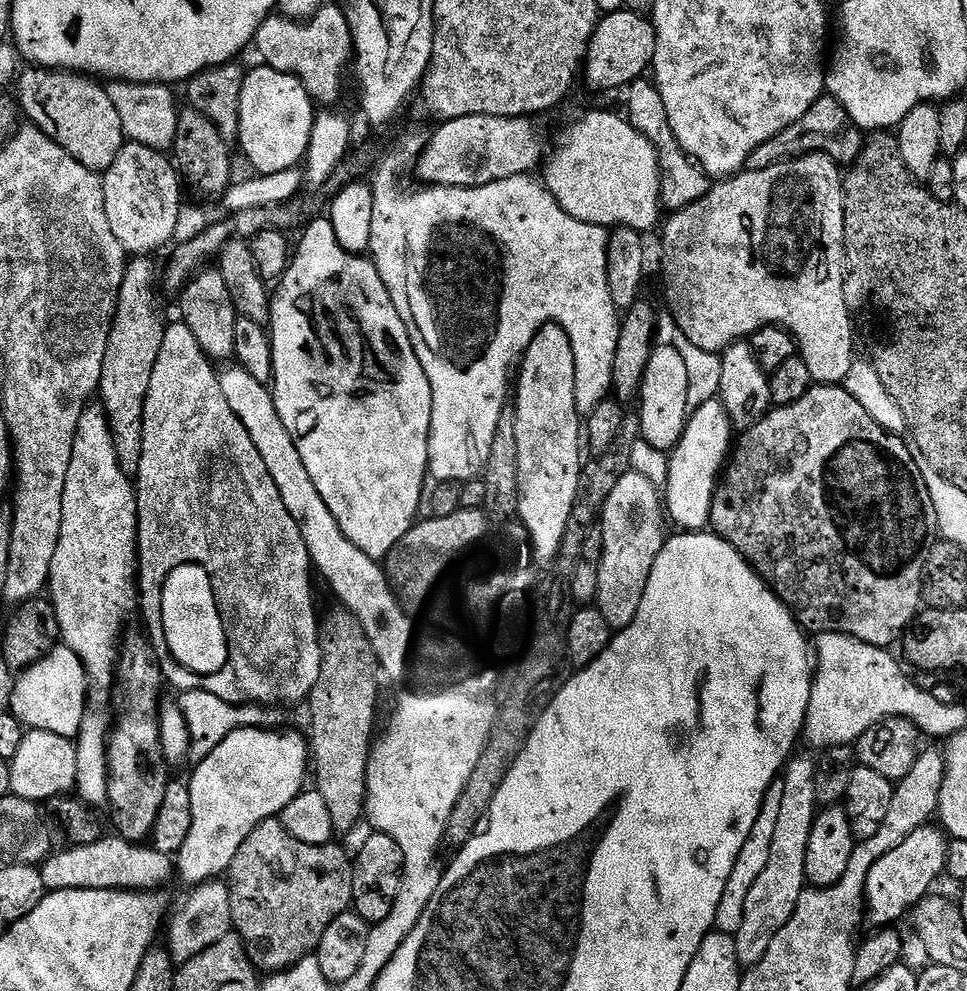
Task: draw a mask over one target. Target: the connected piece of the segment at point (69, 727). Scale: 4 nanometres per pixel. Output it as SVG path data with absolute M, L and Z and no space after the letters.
M57 646L37 664L15 677L8 707L25 729L33 732L46 730L50 734L75 738L84 721L84 713L90 708L89 691L90 681L78 654L69 648Z

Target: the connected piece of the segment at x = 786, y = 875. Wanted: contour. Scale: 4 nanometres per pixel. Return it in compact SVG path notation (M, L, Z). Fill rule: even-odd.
M793 755L782 772L784 789L782 807L778 813L778 823L774 829L774 843L770 846L770 862L766 870L758 877L758 882L750 889L746 898L746 910L742 914L742 926L734 933L738 962L742 966L751 966L762 962L762 954L770 950L774 934L790 922L794 906L806 887L806 846L810 842L810 830L818 815L816 798L816 777L818 764L808 756Z

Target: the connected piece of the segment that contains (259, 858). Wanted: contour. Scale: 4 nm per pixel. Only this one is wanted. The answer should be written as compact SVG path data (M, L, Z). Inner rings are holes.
M279 819L264 820L242 842L242 850L234 854L230 869L230 906L232 926L246 946L248 956L261 973L271 974L292 968L302 958L313 955L326 934L326 926L334 922L343 912L353 907L354 878L352 877L353 857L343 852L339 843L307 844L298 842L294 834L282 826Z

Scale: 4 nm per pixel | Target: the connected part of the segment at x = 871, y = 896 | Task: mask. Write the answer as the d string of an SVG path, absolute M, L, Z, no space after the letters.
M925 826L914 830L914 834L910 838L906 838L906 842L902 842L902 846L894 846L894 850L890 850L890 854L882 854L882 858L878 858L878 862L874 862L870 874L866 874L866 890L864 891L867 923L872 923L872 926L899 925L899 920L903 916L905 919L912 909L935 889L932 887L935 886L936 879L940 875L942 877L945 875L950 840L943 827L932 827Z

